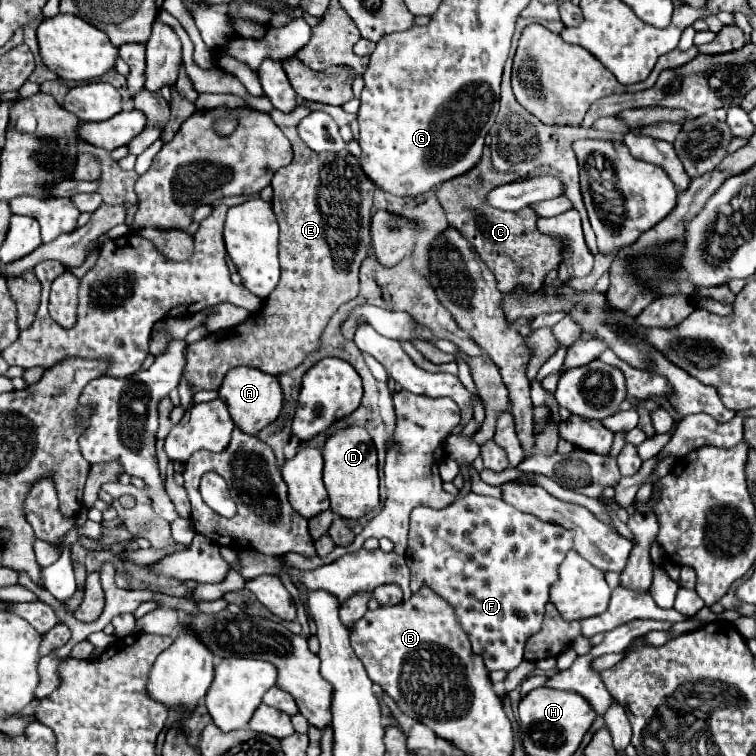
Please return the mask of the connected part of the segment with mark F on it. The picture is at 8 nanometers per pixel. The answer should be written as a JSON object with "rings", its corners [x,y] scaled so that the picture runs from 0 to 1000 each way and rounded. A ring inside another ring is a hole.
{"rings":[[[620,649],[586,673],[552,671],[544,679],[544,702],[538,724],[538,747],[544,753],[544,779],[565,774],[602,803],[602,811],[620,840],[626,864],[639,866],[647,888],[676,888],[692,874],[692,856],[700,840],[716,832],[726,779],[737,771],[737,750],[750,729],[758,726],[758,702],[742,694],[716,689],[708,681],[684,676],[663,660]]]}

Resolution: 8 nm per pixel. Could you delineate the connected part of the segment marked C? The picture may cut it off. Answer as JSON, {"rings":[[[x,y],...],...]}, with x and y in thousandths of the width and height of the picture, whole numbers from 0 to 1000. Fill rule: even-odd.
{"rings":[[[642,194],[636,213],[623,226],[599,234],[578,247],[578,261],[591,282],[594,298],[623,319],[636,343],[642,343],[642,348],[652,358],[660,374],[660,385],[673,385],[673,380],[681,380],[684,374],[700,374],[700,380],[710,382],[718,377],[721,364],[729,356],[737,356],[737,348],[742,345],[739,321],[737,316],[726,316],[726,311],[716,311],[710,306],[710,284],[700,274],[679,282],[652,276],[642,269],[642,258],[647,250],[676,239],[684,239],[684,234],[652,226],[647,216],[647,194]]]}

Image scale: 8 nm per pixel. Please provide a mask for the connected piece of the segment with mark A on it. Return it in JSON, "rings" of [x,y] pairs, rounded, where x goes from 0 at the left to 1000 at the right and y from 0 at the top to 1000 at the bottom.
{"rings":[[[337,485],[306,488],[290,512],[290,525],[300,533],[300,541],[306,546],[306,554],[311,557],[311,562],[329,575],[340,575],[351,562],[361,560],[377,533],[377,522],[369,509],[369,501],[364,496],[343,491]]]}

